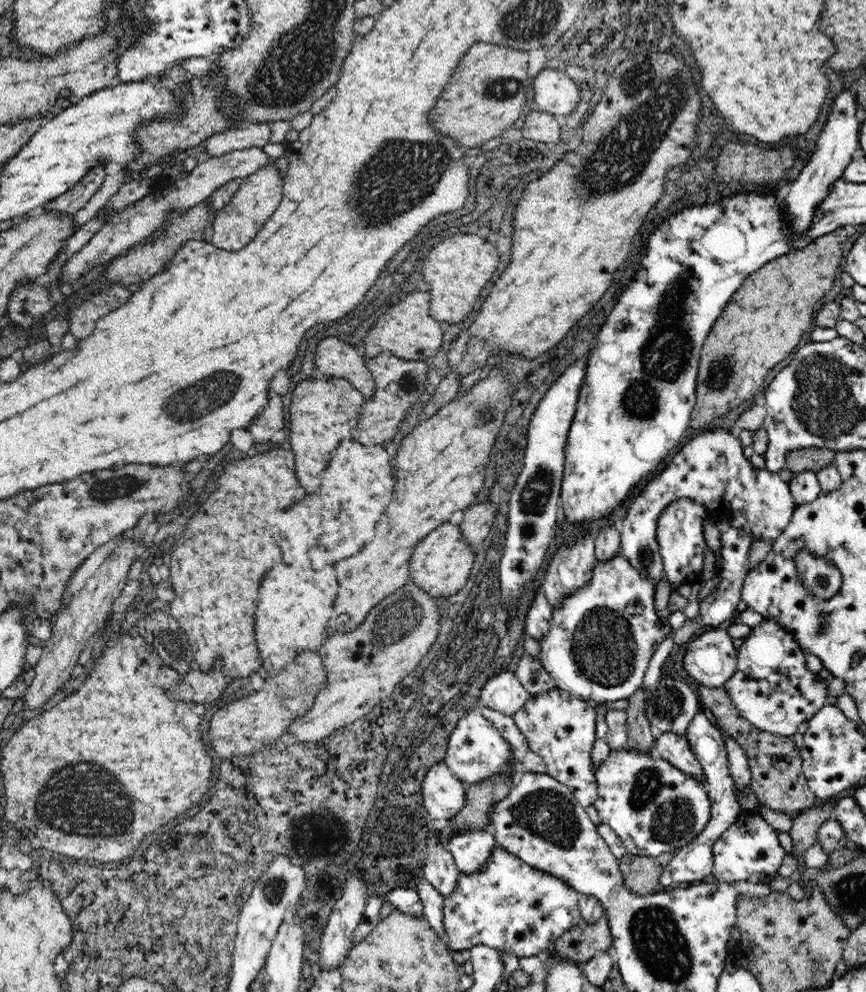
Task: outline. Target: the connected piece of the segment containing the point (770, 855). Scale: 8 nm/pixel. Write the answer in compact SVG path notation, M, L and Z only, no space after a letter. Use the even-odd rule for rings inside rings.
M741 812L736 822L715 840L713 853L714 866L711 873L716 881L740 882L744 880L768 885L777 875L778 868L787 855L776 830L756 812Z

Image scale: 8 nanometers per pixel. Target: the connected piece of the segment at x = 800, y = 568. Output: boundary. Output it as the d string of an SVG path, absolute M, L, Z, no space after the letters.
M806 551L796 554L795 562L799 589L811 592L813 596L822 599L834 597L840 592L842 574L832 563Z

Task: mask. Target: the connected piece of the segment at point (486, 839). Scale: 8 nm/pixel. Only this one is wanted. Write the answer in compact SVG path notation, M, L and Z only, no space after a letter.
M489 829L464 830L452 834L452 838L448 839L447 850L454 857L460 872L472 874L484 868L496 846L494 834Z

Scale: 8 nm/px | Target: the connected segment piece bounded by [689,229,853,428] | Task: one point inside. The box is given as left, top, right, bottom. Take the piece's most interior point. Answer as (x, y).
(772, 310)

